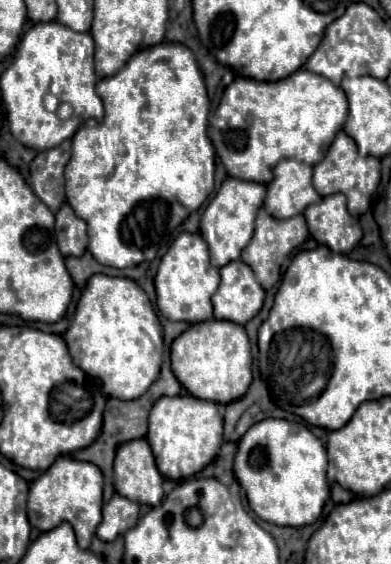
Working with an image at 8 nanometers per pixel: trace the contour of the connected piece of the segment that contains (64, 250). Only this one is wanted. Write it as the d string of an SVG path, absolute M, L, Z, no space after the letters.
M69 204L55 214L55 238L63 256L83 256L87 250L87 224L75 216Z

